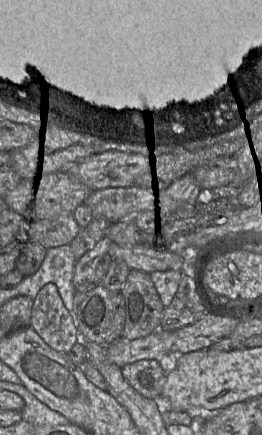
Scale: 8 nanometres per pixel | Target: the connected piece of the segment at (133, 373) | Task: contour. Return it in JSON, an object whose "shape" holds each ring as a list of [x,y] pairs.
{"shape":[[[140,360],[121,368],[125,380],[143,397],[157,399],[165,383],[165,371],[159,361]]]}

